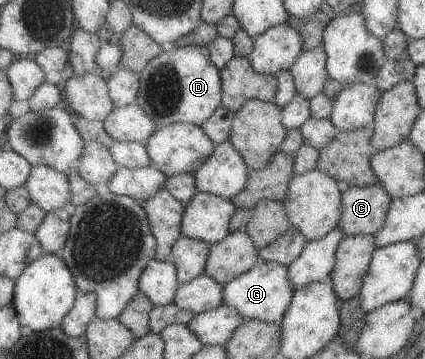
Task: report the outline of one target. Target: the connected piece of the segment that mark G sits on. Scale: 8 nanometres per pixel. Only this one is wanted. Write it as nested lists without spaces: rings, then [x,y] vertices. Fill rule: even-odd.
[[[257,262],[247,272],[222,285],[221,304],[236,311],[242,321],[258,320],[276,325],[290,305],[293,292],[293,287],[286,277],[286,267]]]

